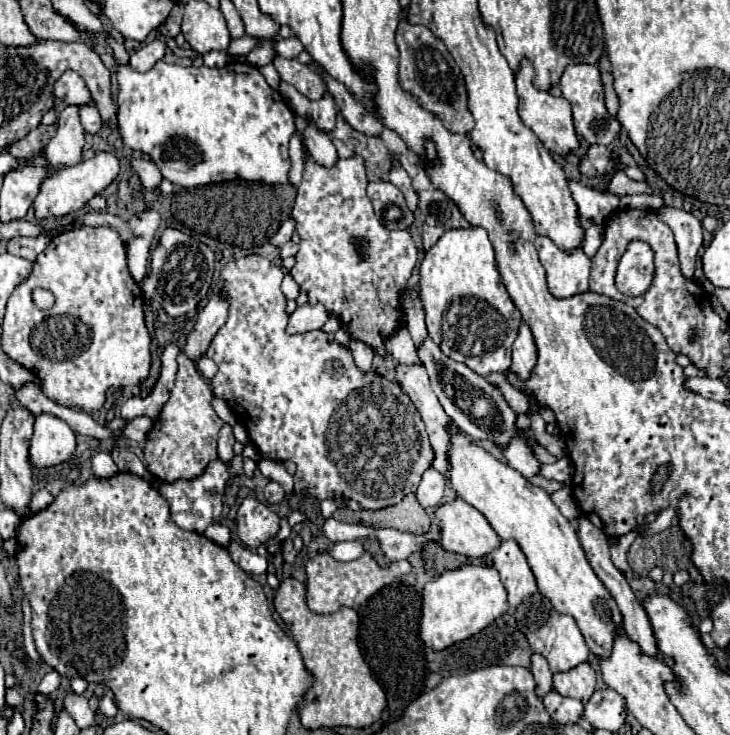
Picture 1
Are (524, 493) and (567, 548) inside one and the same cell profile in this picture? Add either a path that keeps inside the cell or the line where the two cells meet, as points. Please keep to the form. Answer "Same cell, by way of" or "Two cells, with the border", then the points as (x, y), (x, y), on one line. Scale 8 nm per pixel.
Same cell, by way of (539, 525)

